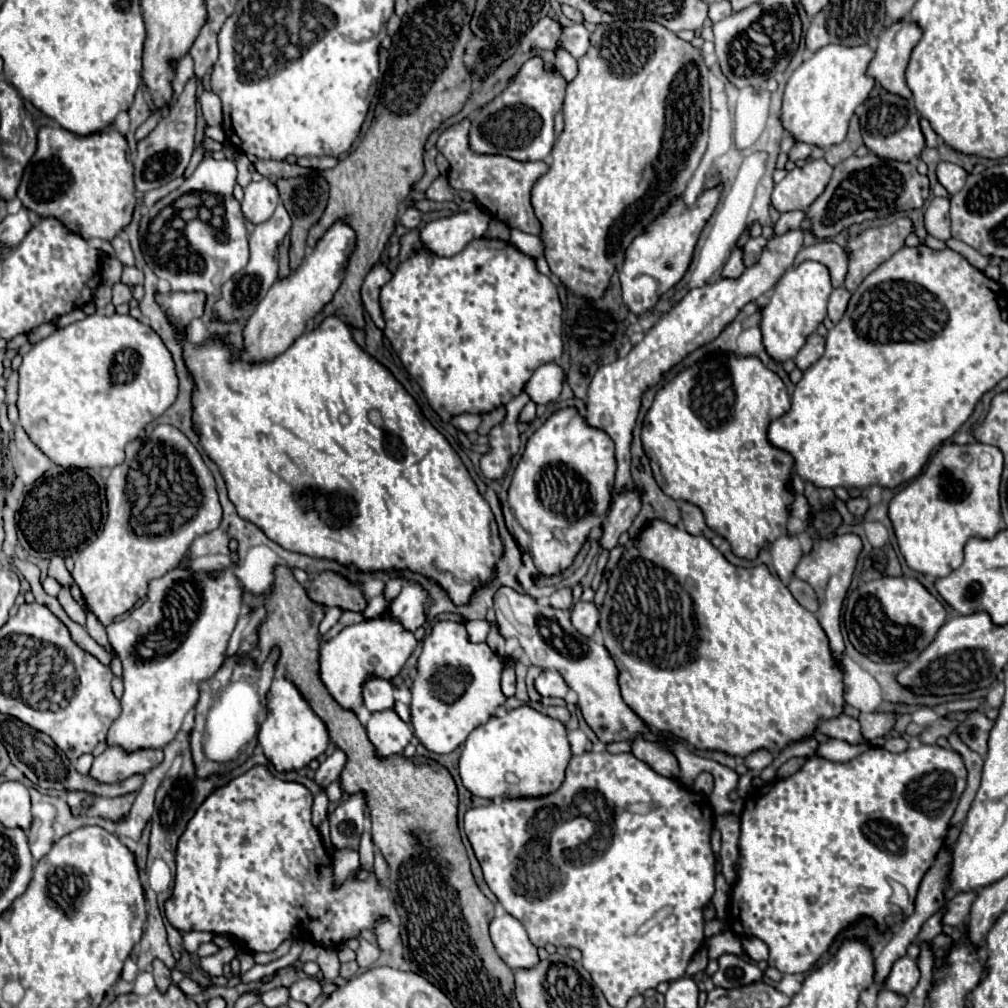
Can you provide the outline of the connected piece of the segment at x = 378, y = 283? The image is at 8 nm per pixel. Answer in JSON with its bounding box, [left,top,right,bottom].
[362,265,392,329]

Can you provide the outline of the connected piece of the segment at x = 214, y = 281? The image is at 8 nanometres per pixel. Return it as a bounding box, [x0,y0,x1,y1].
[142,159,248,295]

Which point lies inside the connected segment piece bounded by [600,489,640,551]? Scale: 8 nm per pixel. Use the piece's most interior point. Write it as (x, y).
(623, 510)

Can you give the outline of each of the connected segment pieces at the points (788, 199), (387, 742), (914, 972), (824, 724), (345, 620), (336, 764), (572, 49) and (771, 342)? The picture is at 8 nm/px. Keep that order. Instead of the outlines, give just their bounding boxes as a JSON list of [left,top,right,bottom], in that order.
[[772,159,832,213],[366,709,412,757],[884,957,920,995],[816,713,862,743],[323,611,364,641],[314,747,346,789],[558,23,590,59],[762,261,832,363]]

